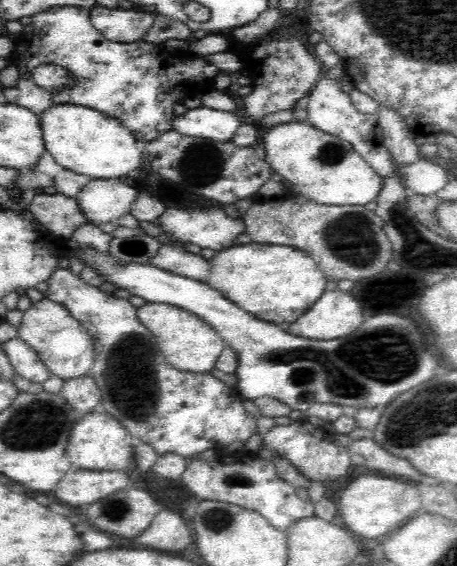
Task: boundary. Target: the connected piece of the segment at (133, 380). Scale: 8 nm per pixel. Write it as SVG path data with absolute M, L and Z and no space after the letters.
M69 268L54 269L47 282L48 289L44 297L64 306L92 336L95 362L88 374L95 379L99 390L102 391L102 405L106 413L118 417L117 420L125 427L132 441L140 439L148 443L158 455L176 453L190 458L207 449L223 450L233 441L245 442L256 432L256 417L248 415L236 388L228 387L210 372L177 371L174 366L166 363L154 334L141 325L137 307L130 304L129 300L118 299L114 297L114 293L107 293L98 286L85 283L80 275L74 274Z

